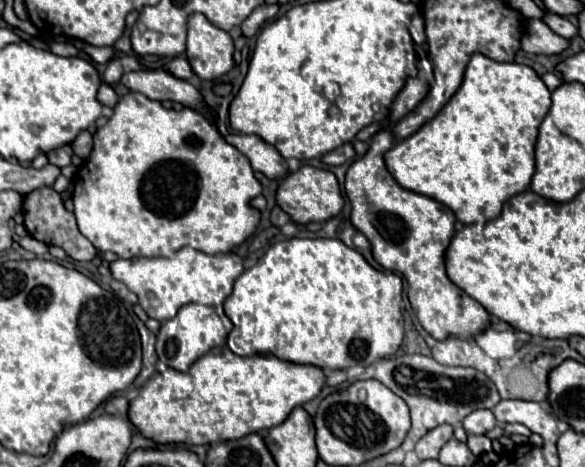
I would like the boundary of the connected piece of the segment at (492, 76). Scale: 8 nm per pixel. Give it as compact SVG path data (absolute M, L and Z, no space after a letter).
M473 54L471 60L469 60L469 64L467 64L467 70L465 70L461 88L453 94L453 98L443 106L443 110L441 110L431 122L423 124L415 134L411 134L411 136L407 136L407 138L403 138L403 140L397 140L397 142L391 146L391 150L385 154L385 164L387 164L389 172L393 174L393 178L395 178L403 188L407 188L407 190L411 190L411 192L417 192L417 194L425 194L425 196L435 198L437 202L445 204L447 208L453 210L453 214L457 216L459 222L463 222L463 224L485 224L485 222L489 222L489 220L495 220L495 218L501 214L503 204L505 204L511 196L515 196L515 194L519 194L519 192L525 192L525 190L529 188L531 178L533 178L533 174L535 174L535 158L533 158L533 152L535 152L537 128L539 128L543 116L547 114L549 106L551 106L551 92L549 92L549 88L543 84L543 80L535 74L533 68L523 66L523 64L515 64L515 62L495 62L495 60L491 60L491 58L483 56L483 54Z

